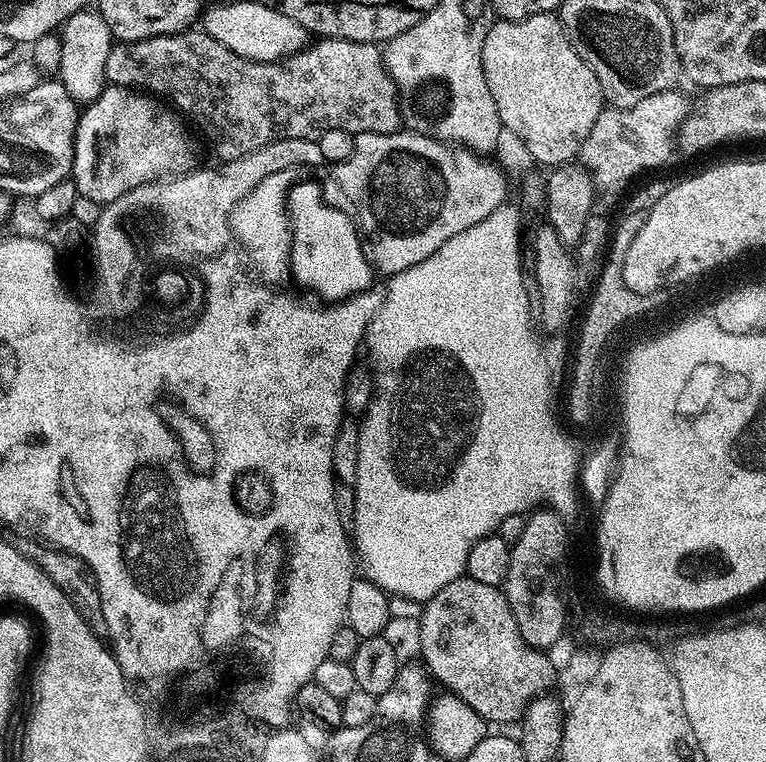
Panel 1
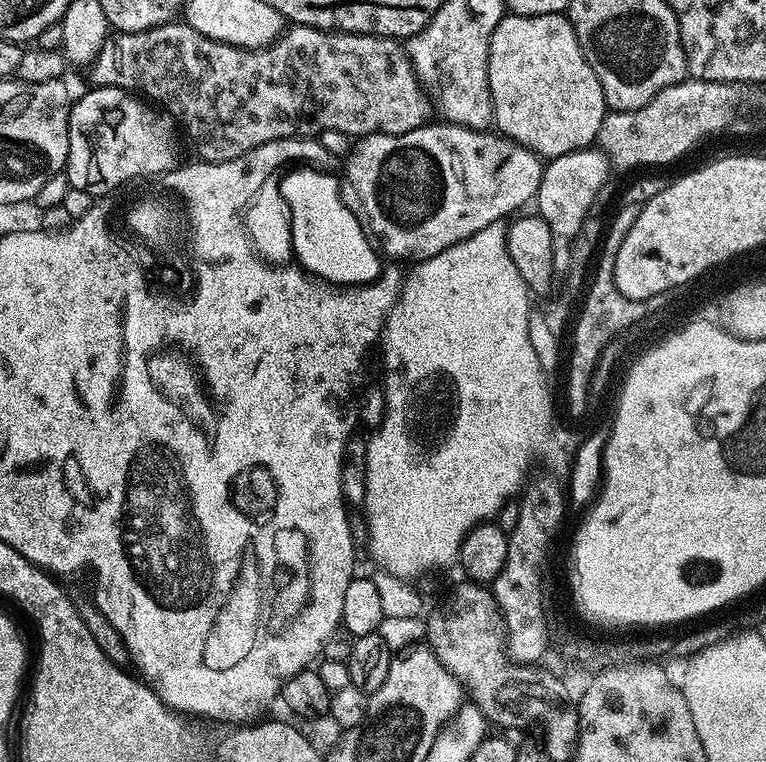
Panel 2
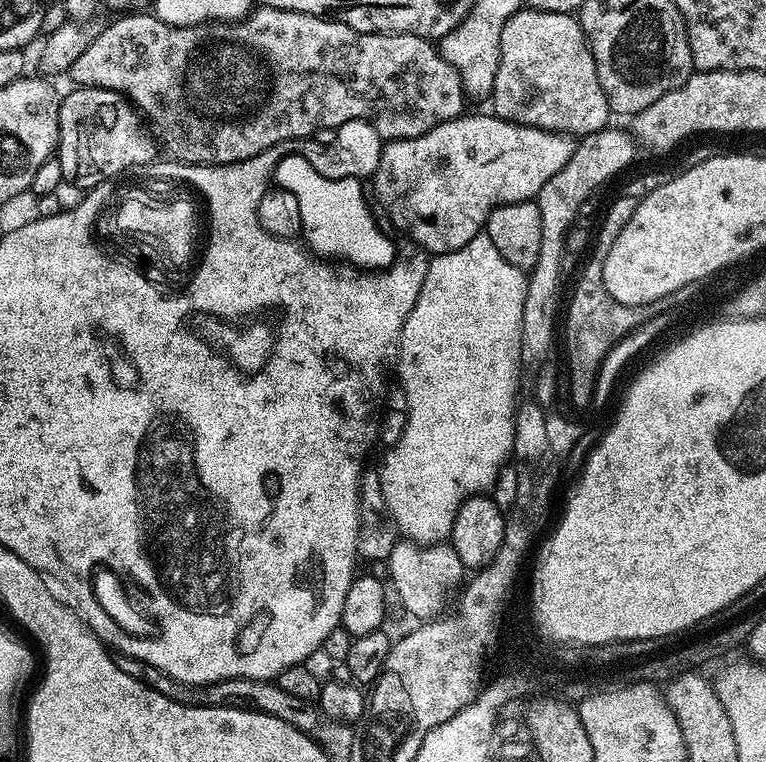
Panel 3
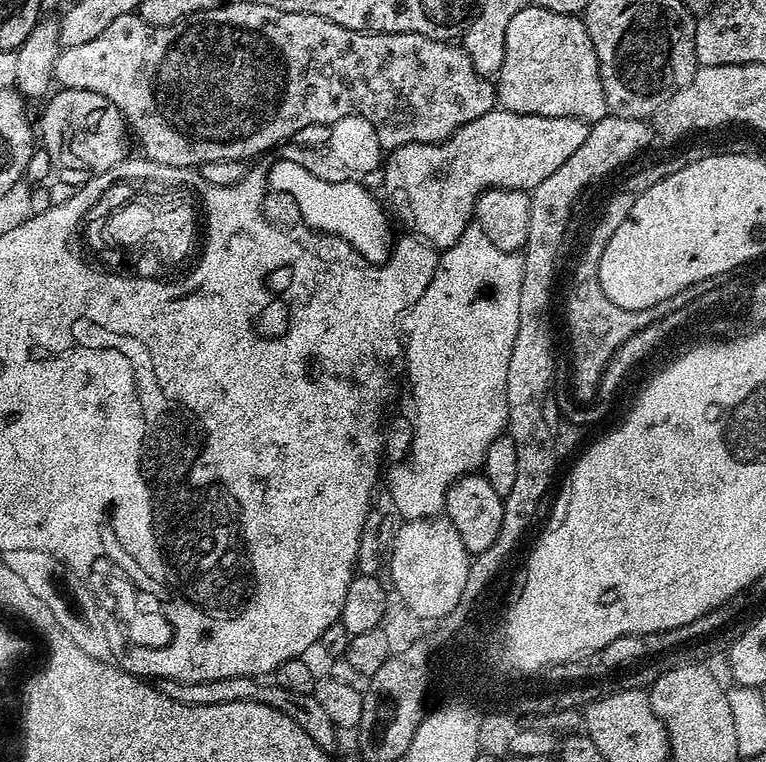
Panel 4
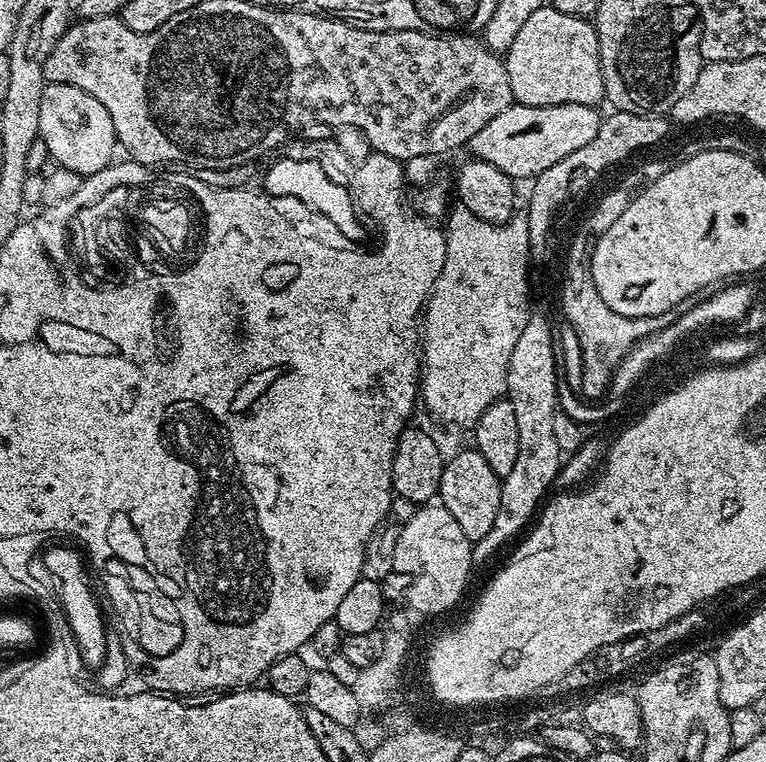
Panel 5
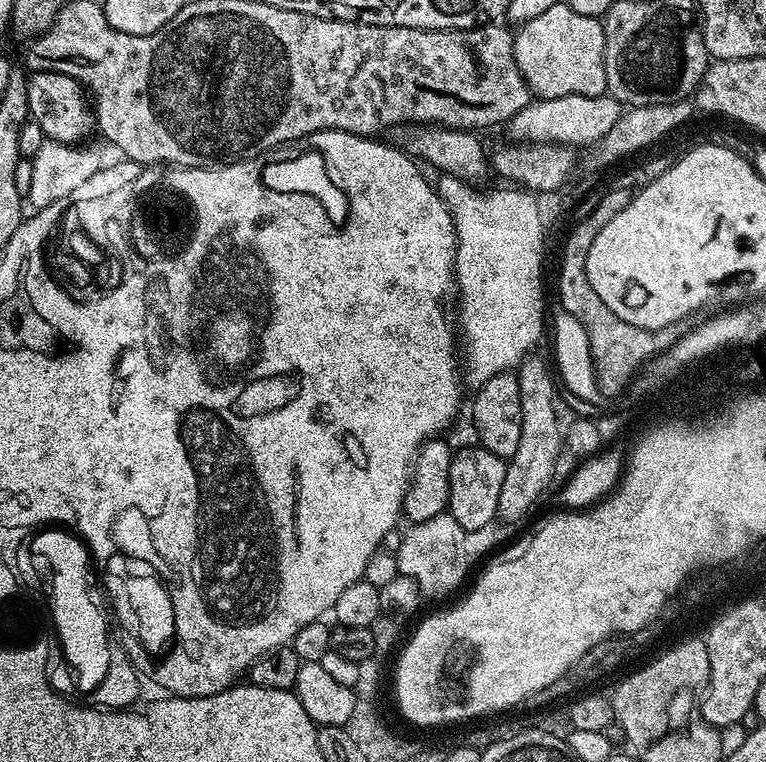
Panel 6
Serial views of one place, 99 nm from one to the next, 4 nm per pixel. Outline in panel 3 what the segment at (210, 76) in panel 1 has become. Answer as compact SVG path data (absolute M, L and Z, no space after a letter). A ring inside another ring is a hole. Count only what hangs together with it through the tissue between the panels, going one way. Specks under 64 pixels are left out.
M263 6L257 7L239 22L213 22L181 28L162 22L155 14L121 15L113 24L106 25L97 36L95 33L89 39L86 50L82 50L81 56L74 61L74 66L70 69L71 76L73 85L82 88L104 88L107 92L118 92L131 101L154 129L163 151L165 148L172 155L169 157L173 161L182 164L217 165L242 162L246 158L254 158L254 154L262 154L262 150L270 150L270 146L276 143L304 137L312 138L316 130L322 130L323 127L338 129L351 119L368 120L384 142L409 140L426 134L435 124L455 120L465 111L466 103L464 87L456 68L440 57L433 41L423 36L411 36L405 32L356 32L350 26L341 24L339 20Z

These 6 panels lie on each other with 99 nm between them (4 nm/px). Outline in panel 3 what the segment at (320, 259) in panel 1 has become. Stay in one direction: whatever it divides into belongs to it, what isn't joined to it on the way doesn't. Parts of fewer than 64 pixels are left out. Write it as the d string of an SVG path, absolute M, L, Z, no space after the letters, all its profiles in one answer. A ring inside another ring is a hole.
M294 155L278 162L274 180L295 200L300 215L302 239L317 257L331 258L333 261L345 260L352 264L348 266L356 270L388 268L397 259L398 251L392 245L391 238L376 225L376 220L372 217L373 209L366 199L365 185L359 179L324 178L306 158Z

